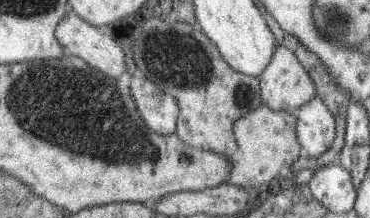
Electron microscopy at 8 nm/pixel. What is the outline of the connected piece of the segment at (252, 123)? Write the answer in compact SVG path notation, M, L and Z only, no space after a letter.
M257 107L245 117L236 122L236 143L239 145L236 159L232 166L230 178L225 183L233 186L245 186L249 189L255 186L270 186L279 175L279 171L287 165L292 165L303 156L297 129L296 114L285 111L275 111L265 107Z

